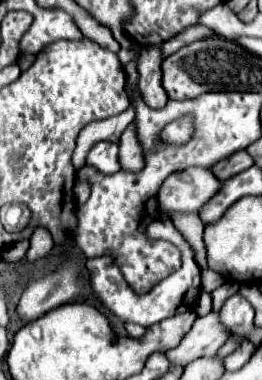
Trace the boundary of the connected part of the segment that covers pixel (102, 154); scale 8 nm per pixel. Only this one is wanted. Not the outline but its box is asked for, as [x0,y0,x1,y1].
[87,142,121,174]

